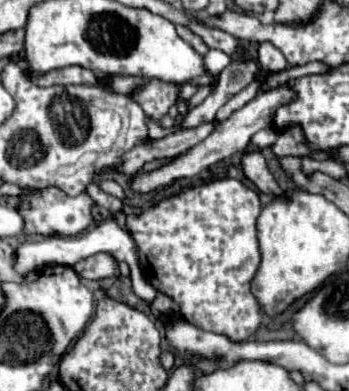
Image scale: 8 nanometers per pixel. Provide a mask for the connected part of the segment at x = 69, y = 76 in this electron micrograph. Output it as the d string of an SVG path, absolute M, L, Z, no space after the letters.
M71 65L71 67L63 67L63 69L55 69L45 73L43 77L35 79L37 85L41 87L49 87L49 85L71 85L71 83L89 83L89 85L97 85L97 75L89 69Z

